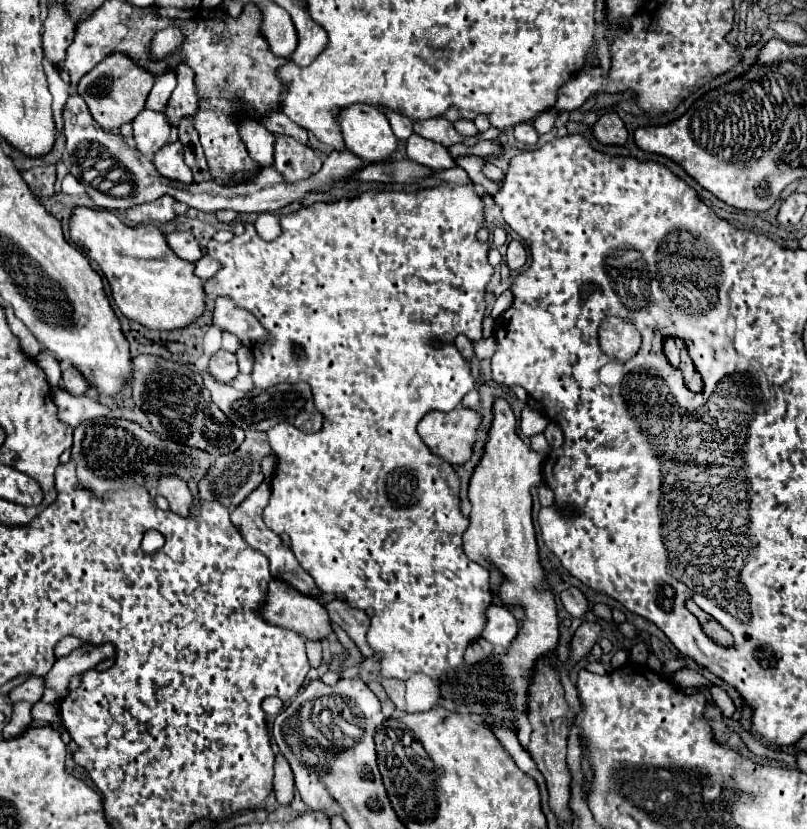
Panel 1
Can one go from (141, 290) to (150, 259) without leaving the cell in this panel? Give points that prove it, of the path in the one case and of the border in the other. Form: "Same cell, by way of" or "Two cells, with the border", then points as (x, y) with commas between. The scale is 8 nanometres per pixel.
Same cell, by way of (140, 272)

